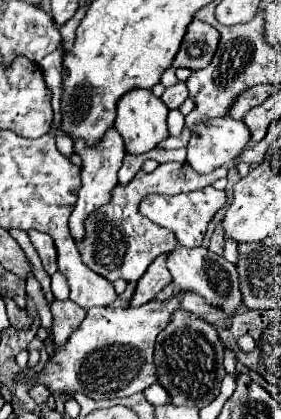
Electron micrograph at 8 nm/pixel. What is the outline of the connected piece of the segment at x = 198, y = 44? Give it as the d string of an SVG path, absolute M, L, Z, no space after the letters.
M193 20L187 26L187 34L185 34L181 48L173 60L173 66L175 68L191 68L191 70L197 70L201 66L205 68L217 50L219 38L221 38L221 34L211 24Z

